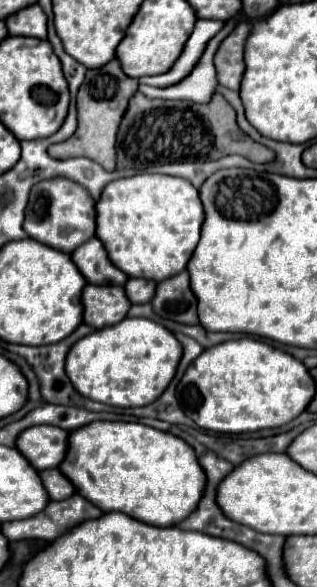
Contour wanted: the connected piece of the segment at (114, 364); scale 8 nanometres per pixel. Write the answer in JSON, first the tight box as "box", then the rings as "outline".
{"box":[66,318,182,408],"outline":[[[124,318],[122,322],[118,322],[110,328],[96,330],[92,334],[84,336],[82,340],[78,340],[66,356],[66,376],[70,378],[74,388],[90,400],[104,402],[110,406],[120,406],[120,408],[146,406],[146,404],[154,402],[166,390],[166,386],[170,384],[170,380],[176,374],[180,358],[182,358],[180,342],[162,324],[152,322],[148,318]]]}

